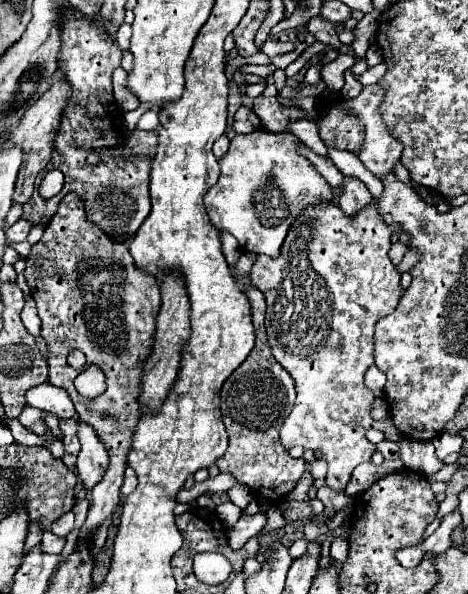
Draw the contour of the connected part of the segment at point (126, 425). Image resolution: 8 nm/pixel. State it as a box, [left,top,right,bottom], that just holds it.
[23,192,161,544]

